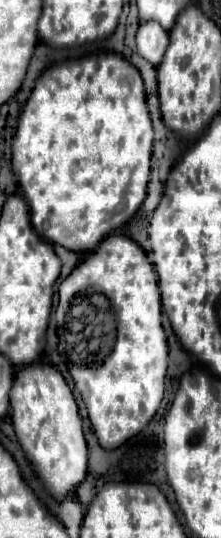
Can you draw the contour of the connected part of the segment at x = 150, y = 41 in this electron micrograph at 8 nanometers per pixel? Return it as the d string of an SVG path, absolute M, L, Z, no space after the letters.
M141 22L137 30L137 52L145 60L149 60L153 66L157 66L163 58L163 50L169 42L169 32L159 22Z

